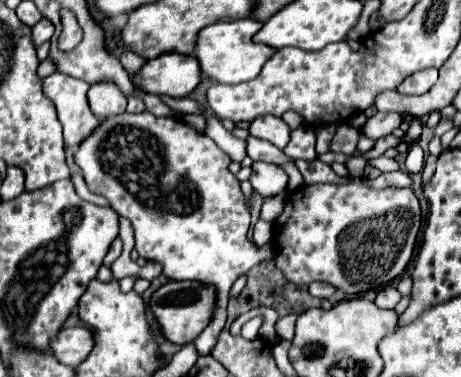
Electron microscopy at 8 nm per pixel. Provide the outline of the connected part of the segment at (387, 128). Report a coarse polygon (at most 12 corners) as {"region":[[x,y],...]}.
{"region":[[376,113],[362,133],[374,141],[394,133],[404,113]]}

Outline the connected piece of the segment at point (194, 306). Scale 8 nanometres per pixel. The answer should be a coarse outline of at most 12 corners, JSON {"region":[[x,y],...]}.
{"region":[[170,281],[148,305],[162,335],[192,343],[216,295],[198,281]]}

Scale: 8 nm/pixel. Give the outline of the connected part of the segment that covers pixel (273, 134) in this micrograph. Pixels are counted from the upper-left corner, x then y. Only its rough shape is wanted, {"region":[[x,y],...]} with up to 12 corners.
{"region":[[274,115],[250,123],[250,135],[284,149],[290,127]]}

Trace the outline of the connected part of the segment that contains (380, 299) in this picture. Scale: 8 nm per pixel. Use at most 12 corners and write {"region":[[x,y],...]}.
{"region":[[392,285],[378,291],[376,305],[394,309],[400,299],[400,291]]}

